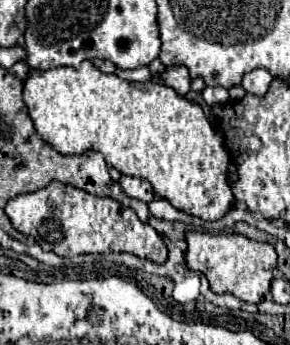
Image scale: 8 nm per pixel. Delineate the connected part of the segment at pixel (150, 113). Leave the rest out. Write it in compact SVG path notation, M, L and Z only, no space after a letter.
M85 61L81 69L29 69L23 81L23 101L39 137L57 153L83 155L87 151L97 151L105 157L109 167L123 175L147 179L153 185L153 191L167 199L175 209L201 217L203 221L221 219L233 207L233 193L227 185L229 151L223 139L213 131L203 109L197 103L179 97L171 87L157 85L153 81L129 83L117 75L101 73L91 61Z

